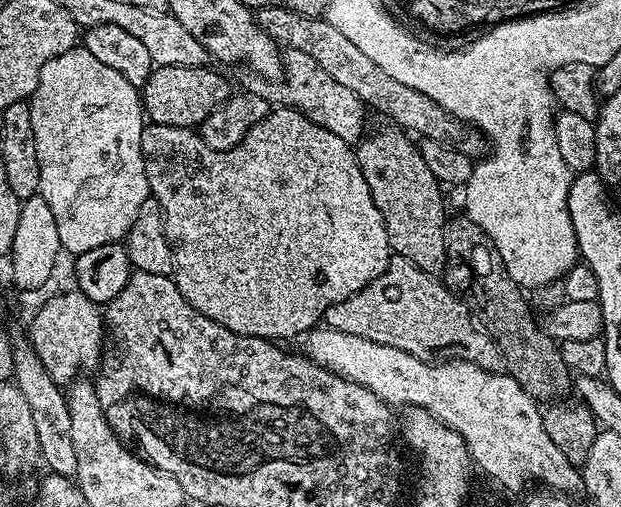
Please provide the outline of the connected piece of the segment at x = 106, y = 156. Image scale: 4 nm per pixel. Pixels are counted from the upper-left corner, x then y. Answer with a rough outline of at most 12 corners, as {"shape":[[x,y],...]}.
{"shape":[[77,47],[32,92],[61,249],[123,242],[150,196],[141,90]]}

